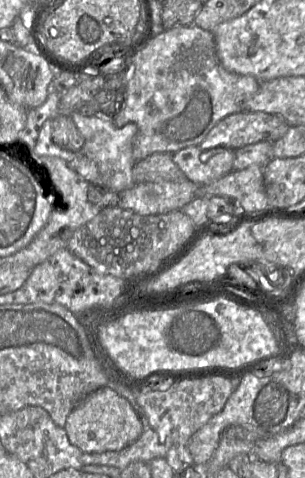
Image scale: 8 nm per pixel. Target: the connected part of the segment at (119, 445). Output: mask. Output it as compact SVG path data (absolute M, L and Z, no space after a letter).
M105 386L86 396L74 407L64 429L70 443L83 453L99 453L122 450L140 437L143 425L128 400Z

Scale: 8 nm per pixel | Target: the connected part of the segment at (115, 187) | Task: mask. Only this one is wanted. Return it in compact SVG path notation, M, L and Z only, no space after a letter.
M79 111L72 112L70 116L84 138L82 153L97 164L104 186L117 193L132 187L136 183L132 170L135 164L133 140L137 133L137 125L128 123L123 127L118 127L111 116L87 116Z

